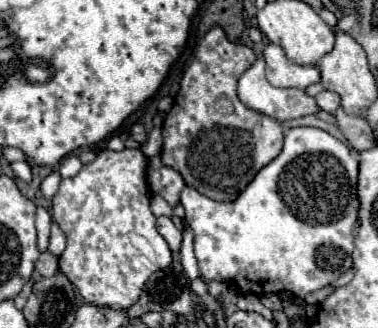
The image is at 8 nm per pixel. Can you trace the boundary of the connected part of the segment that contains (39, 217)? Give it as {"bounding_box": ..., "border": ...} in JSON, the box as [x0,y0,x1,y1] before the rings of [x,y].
{"bounding_box":[35,206,51,250],"border":[[[37,206],[35,226],[37,226],[37,234],[39,234],[39,250],[45,250],[49,244],[49,224],[51,224],[49,212],[43,206]]]}

